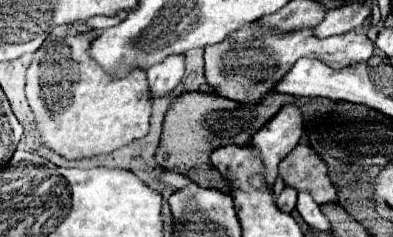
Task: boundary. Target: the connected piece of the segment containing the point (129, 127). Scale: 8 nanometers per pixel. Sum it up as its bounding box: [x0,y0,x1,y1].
[27,29,151,159]

